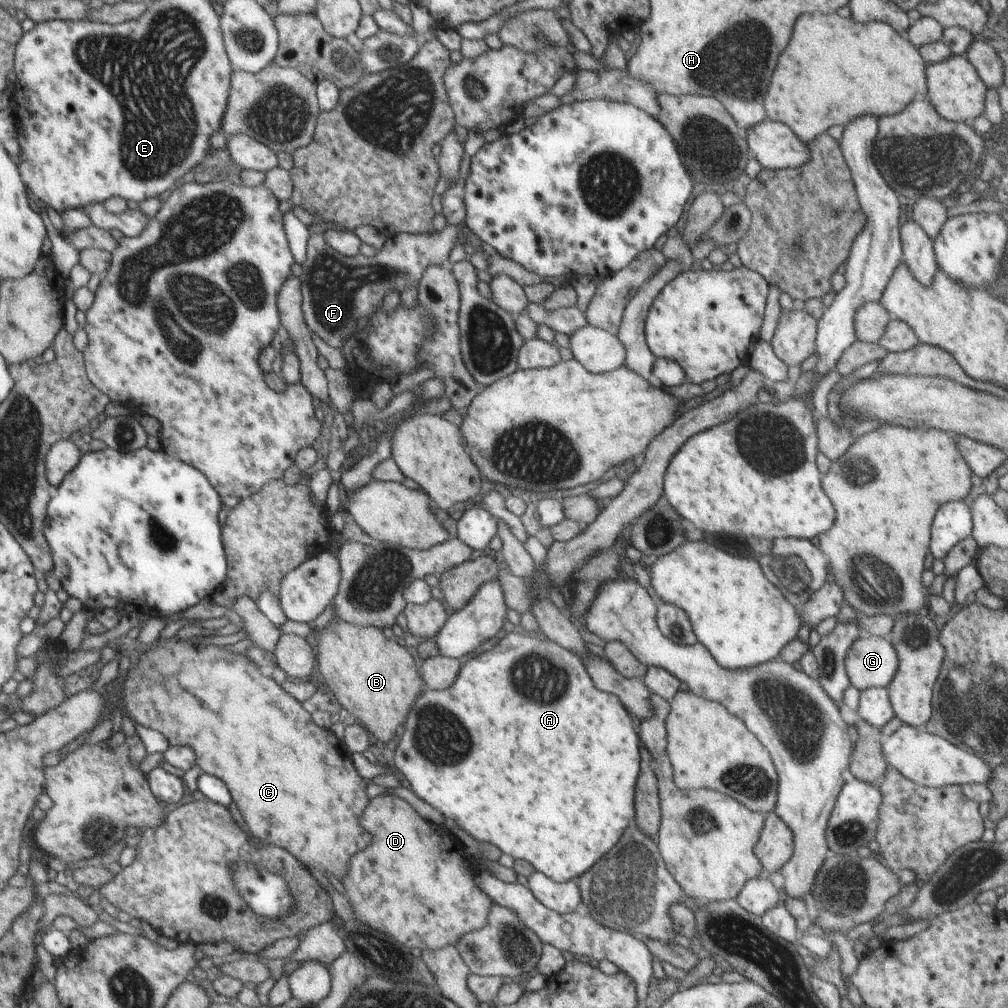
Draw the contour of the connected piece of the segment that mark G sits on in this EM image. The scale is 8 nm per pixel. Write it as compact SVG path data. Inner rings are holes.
M863 634L846 653L846 674L859 691L888 687L898 667L890 637Z

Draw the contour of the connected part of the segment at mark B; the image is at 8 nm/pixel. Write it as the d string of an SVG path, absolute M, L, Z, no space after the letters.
M330 622L324 630L316 632L318 644L318 668L337 702L356 721L366 726L370 736L386 744L396 736L397 728L405 724L414 701L424 691L425 682L416 670L416 660L406 641L388 640L380 628L354 626L348 622Z

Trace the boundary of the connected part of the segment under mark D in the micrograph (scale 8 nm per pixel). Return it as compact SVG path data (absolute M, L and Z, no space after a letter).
M380 794L369 799L360 816L360 826L372 834L372 844L352 856L341 882L358 922L386 932L409 949L418 948L421 951L456 945L464 934L486 926L493 900L474 882L478 864L471 862L461 842L446 828L420 818L408 802L392 794Z

